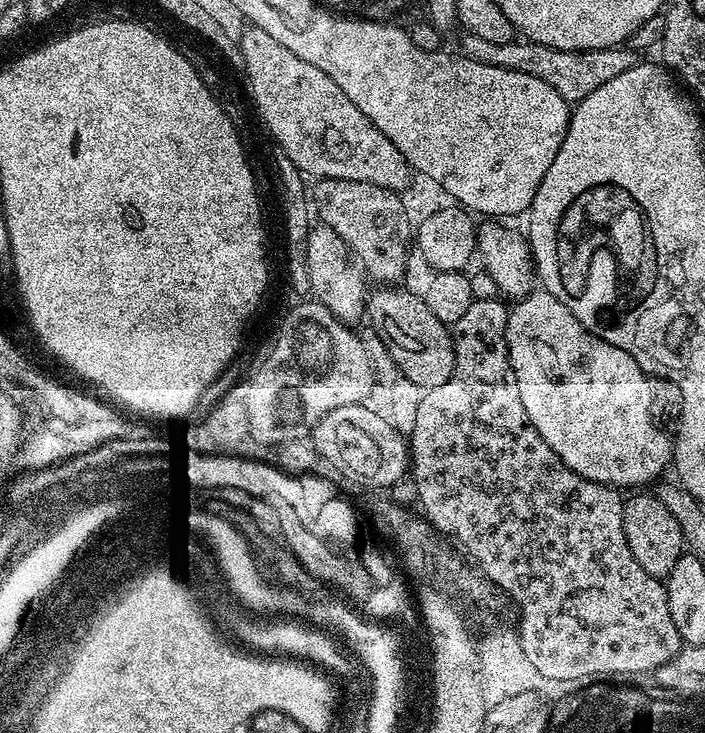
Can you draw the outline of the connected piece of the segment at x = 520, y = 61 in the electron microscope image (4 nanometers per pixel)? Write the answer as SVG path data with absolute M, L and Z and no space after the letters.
M464 32L461 35L459 51L463 55L470 57L474 62L486 62L486 66L502 66L506 70L522 70L522 74L534 74L534 78L542 78L542 82L550 82L550 86L554 86L554 90L558 90L558 94L562 94L562 98L569 102L580 101L588 94L597 90L598 86L605 85L610 78L615 78L618 74L623 74L626 70L630 70L638 63L637 49L631 46L617 46L615 48L606 48L602 50L558 50L550 46L542 46L531 42L513 42L511 44L495 44L483 38L477 38L475 34Z

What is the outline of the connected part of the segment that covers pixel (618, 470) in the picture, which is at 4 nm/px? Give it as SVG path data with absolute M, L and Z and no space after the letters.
M533 290L511 305L506 326L508 361L516 375L518 398L526 406L528 420L570 470L582 478L610 488L636 490L639 484L659 481L664 467L672 464L672 440L652 417L654 390L645 385L648 375L635 366L635 358L618 346L587 332L549 292Z

